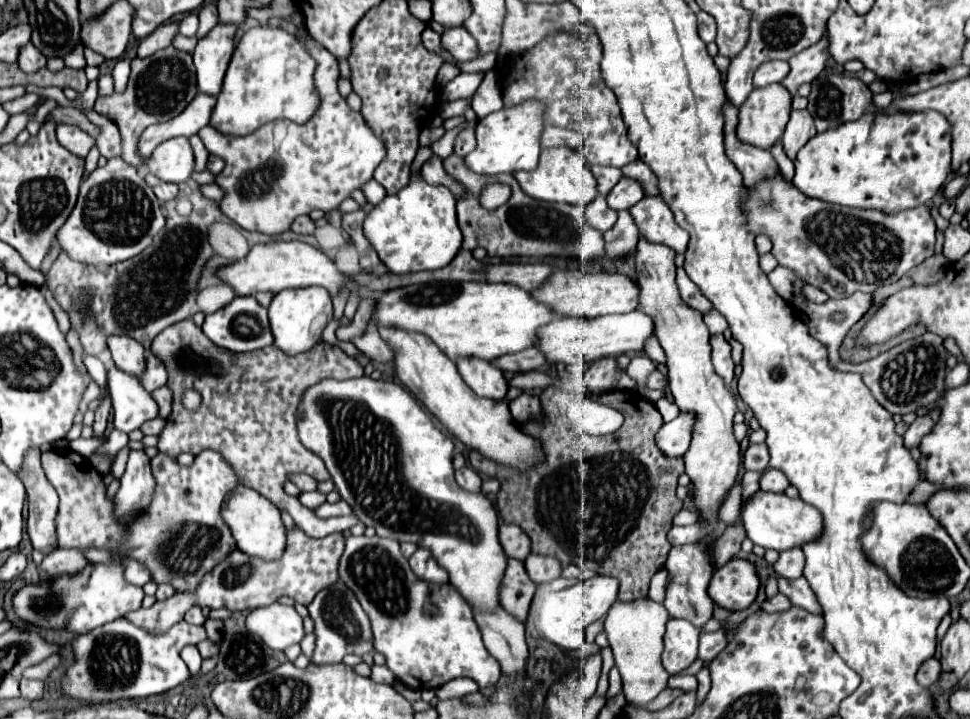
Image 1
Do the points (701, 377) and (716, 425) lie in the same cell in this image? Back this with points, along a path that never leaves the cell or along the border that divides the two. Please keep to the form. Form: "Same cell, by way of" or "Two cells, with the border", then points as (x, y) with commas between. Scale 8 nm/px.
Same cell, by way of (710, 403)

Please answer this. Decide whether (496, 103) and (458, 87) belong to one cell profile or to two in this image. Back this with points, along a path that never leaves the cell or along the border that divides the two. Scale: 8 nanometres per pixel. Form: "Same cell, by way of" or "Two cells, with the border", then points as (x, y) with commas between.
Two cells, with the border (470, 102), (471, 98), (474, 96), (474, 93), (478, 90), (480, 83), (482, 83), (483, 78), (485, 77), (485, 72)

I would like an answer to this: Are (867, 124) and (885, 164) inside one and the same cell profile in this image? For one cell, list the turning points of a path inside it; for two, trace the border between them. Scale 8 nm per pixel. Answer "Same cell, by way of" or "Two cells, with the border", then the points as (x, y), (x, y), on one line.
Same cell, by way of (847, 137), (844, 157), (882, 170), (887, 167)

